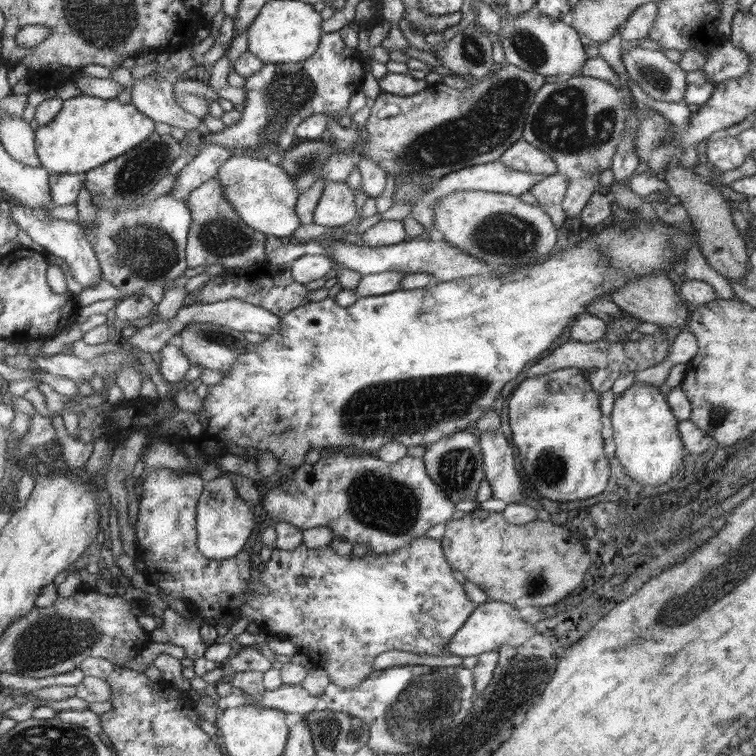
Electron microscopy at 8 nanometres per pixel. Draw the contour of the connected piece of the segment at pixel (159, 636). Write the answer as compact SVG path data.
M169 606L164 611L164 617L159 620L159 625L151 632L153 642L170 643L182 647L186 658L192 660L204 657L207 645L200 635L200 626L192 624L189 618L184 618L180 613Z

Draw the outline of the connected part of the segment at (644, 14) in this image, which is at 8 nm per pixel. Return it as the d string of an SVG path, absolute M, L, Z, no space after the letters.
M649 3L634 10L634 12L630 14L630 18L628 18L620 28L622 41L624 43L635 43L649 36L654 22L657 22L659 11L660 5L656 3Z

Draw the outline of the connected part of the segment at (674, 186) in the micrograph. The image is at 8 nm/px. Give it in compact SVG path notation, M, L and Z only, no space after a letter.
M677 162L664 170L664 181L670 187L672 195L680 199L680 204L688 212L690 221L699 234L699 249L708 265L727 278L729 282L741 282L751 269L748 252L750 249L742 240L742 236L738 234L738 230L734 228L732 216L730 216L731 206L724 202L722 194L714 192L712 185L700 182L700 178L698 178L700 174L696 174L696 172L692 174L692 171L691 169L686 170L686 167Z

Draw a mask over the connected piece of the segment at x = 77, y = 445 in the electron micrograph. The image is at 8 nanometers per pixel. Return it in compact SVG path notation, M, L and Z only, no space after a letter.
M52 415L47 420L47 426L53 428L56 439L63 448L64 461L71 470L76 469L87 462L93 452L94 442L84 443L68 434L65 421L61 415Z

